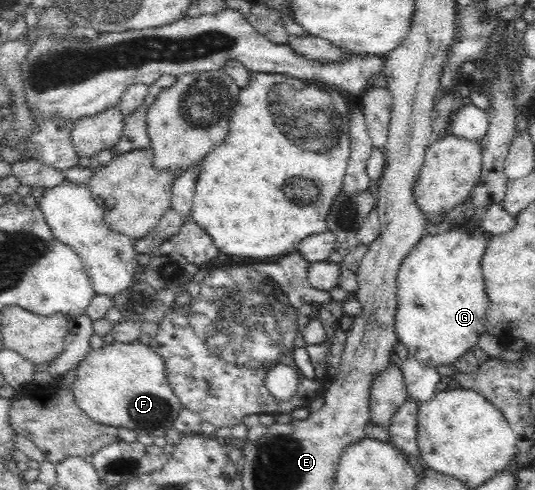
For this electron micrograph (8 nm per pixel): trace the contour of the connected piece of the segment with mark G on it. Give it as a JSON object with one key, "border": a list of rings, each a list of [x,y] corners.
{"border":[[[457,226],[443,235],[424,236],[403,261],[397,276],[397,312],[394,333],[402,355],[417,359],[426,367],[454,365],[459,357],[475,348],[480,333],[484,333],[488,297],[482,276],[481,261],[485,253],[488,235],[470,226]]]}

